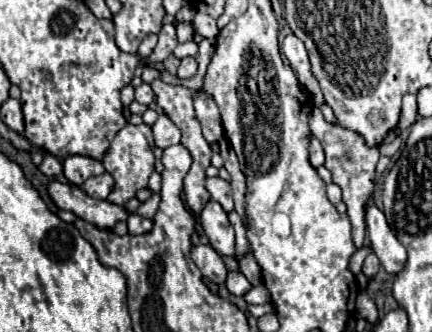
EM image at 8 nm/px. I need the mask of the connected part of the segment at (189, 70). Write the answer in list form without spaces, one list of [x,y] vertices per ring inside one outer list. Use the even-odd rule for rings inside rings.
[[[183,59],[181,65],[179,65],[179,71],[177,71],[177,77],[179,79],[189,79],[197,73],[197,61],[195,59]]]

